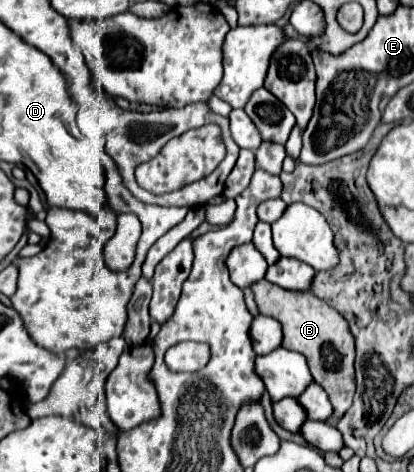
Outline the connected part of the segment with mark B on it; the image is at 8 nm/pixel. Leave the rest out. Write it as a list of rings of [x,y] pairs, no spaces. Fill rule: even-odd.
[[[267,279],[259,281],[259,285],[251,287],[255,293],[255,301],[261,315],[273,317],[283,327],[283,347],[291,351],[299,351],[307,357],[311,375],[315,383],[319,383],[335,409],[335,417],[331,417],[331,425],[335,425],[345,411],[353,403],[355,395],[355,337],[349,331],[349,323],[339,315],[339,311],[331,309],[325,301],[315,297],[313,293],[289,293],[287,289],[279,289],[271,285]]]

